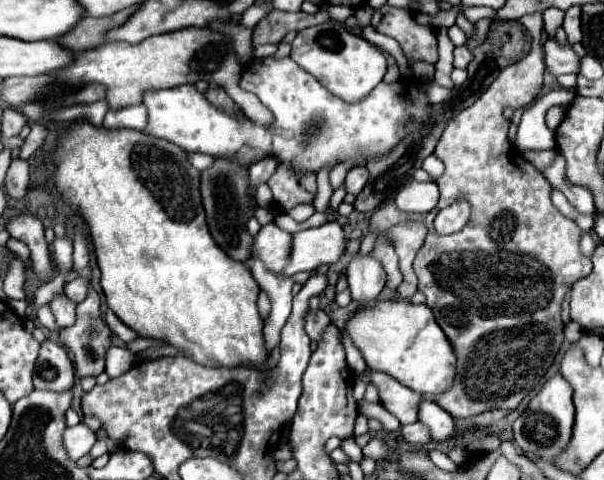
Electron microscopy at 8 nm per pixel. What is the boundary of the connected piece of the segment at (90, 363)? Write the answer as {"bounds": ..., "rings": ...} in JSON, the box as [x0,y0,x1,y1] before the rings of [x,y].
{"bounds":[59,288,111,378],"rings":[[[91,288],[89,296],[81,304],[77,304],[77,320],[75,320],[75,324],[69,326],[69,328],[63,328],[61,334],[59,334],[59,340],[73,352],[73,364],[75,364],[77,378],[83,378],[83,376],[97,377],[103,372],[103,368],[105,368],[105,352],[111,346],[109,344],[109,334],[111,334],[111,330],[101,320],[99,294]]]}

